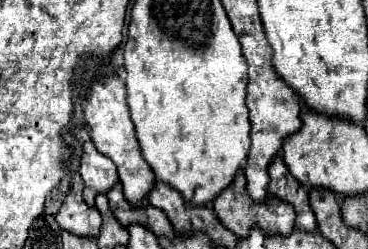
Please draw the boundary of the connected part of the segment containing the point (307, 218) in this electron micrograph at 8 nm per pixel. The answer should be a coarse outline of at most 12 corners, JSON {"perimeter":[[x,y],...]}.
{"perimeter":[[283,157],[269,165],[271,195],[295,207],[295,227],[315,231],[309,191],[287,171]]}

